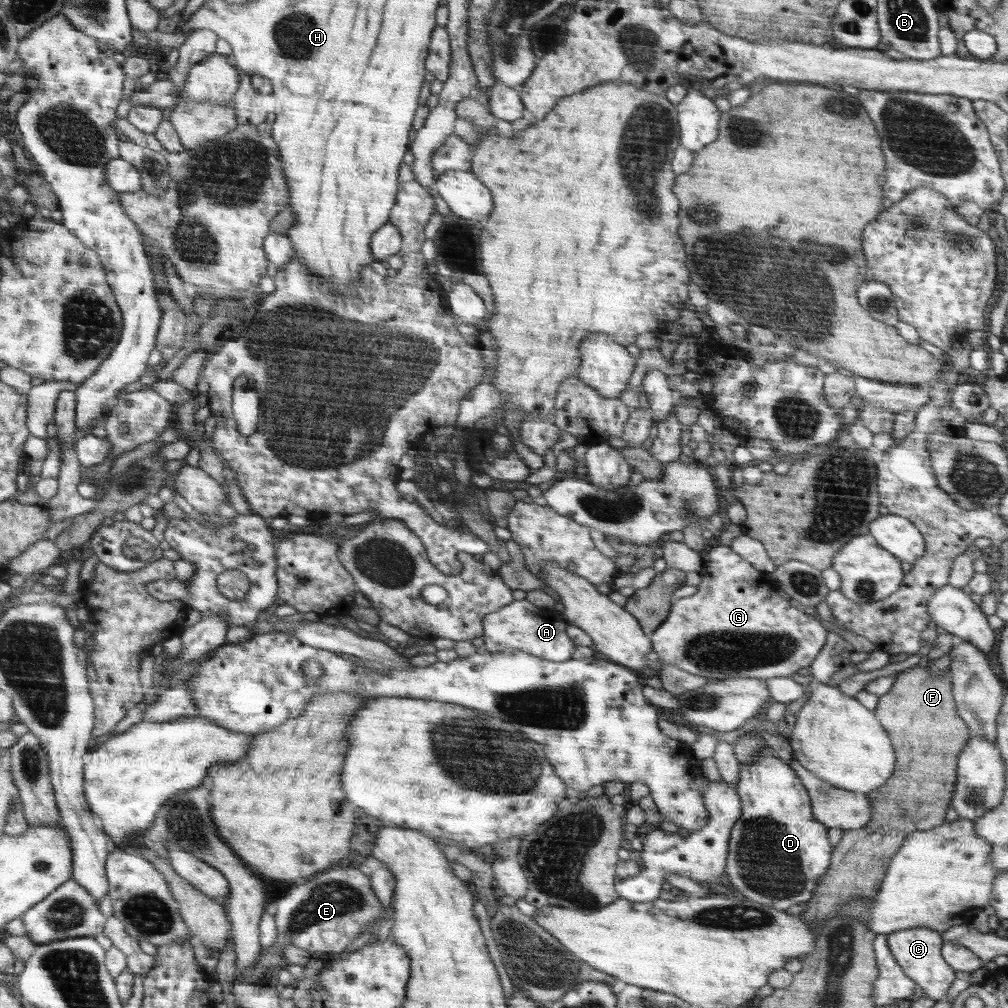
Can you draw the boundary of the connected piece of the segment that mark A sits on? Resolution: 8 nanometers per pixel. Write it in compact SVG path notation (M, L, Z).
M527 599L515 600L483 619L483 646L491 653L522 651L552 662L566 662L580 658L580 642L572 638L572 625L555 608L534 606Z

